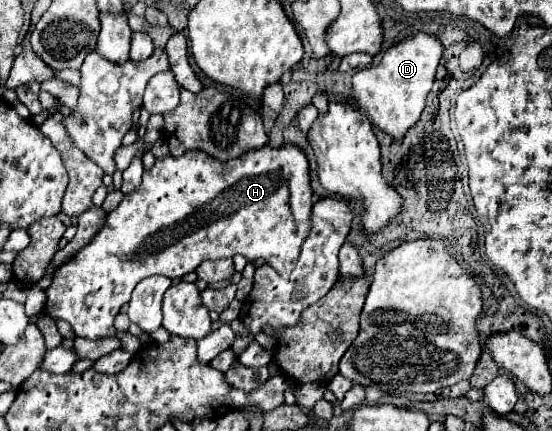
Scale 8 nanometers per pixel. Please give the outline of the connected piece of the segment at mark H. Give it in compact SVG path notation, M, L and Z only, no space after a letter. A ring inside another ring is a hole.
M264 145L262 149L250 149L242 153L242 157L230 161L218 161L202 151L186 151L180 157L166 155L156 159L156 163L144 171L140 187L124 195L122 203L106 215L106 223L94 239L56 269L54 281L46 289L46 313L52 319L68 321L76 337L100 339L114 335L124 341L126 351L136 353L140 349L140 339L116 331L114 317L120 307L130 301L130 293L142 279L150 275L164 275L168 279L182 277L206 259L216 261L234 255L244 255L248 261L264 259L282 277L288 277L296 267L300 247L310 233L312 195L310 165L298 145ZM292 197L302 199L302 233L298 233L298 223L292 213Z

